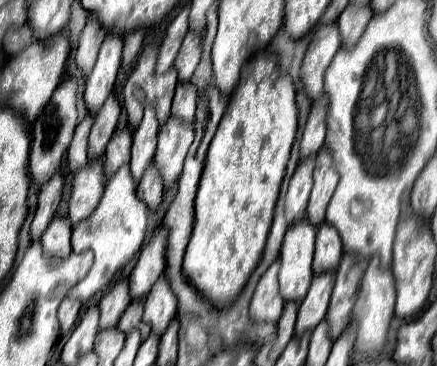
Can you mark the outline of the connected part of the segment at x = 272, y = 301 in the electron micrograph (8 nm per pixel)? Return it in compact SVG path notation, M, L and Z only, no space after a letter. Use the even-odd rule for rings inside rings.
M275 260L269 270L261 276L253 300L251 300L251 320L253 322L271 322L277 324L281 310L283 310L283 298L279 294L279 284L277 284L277 272L279 272L279 260Z

